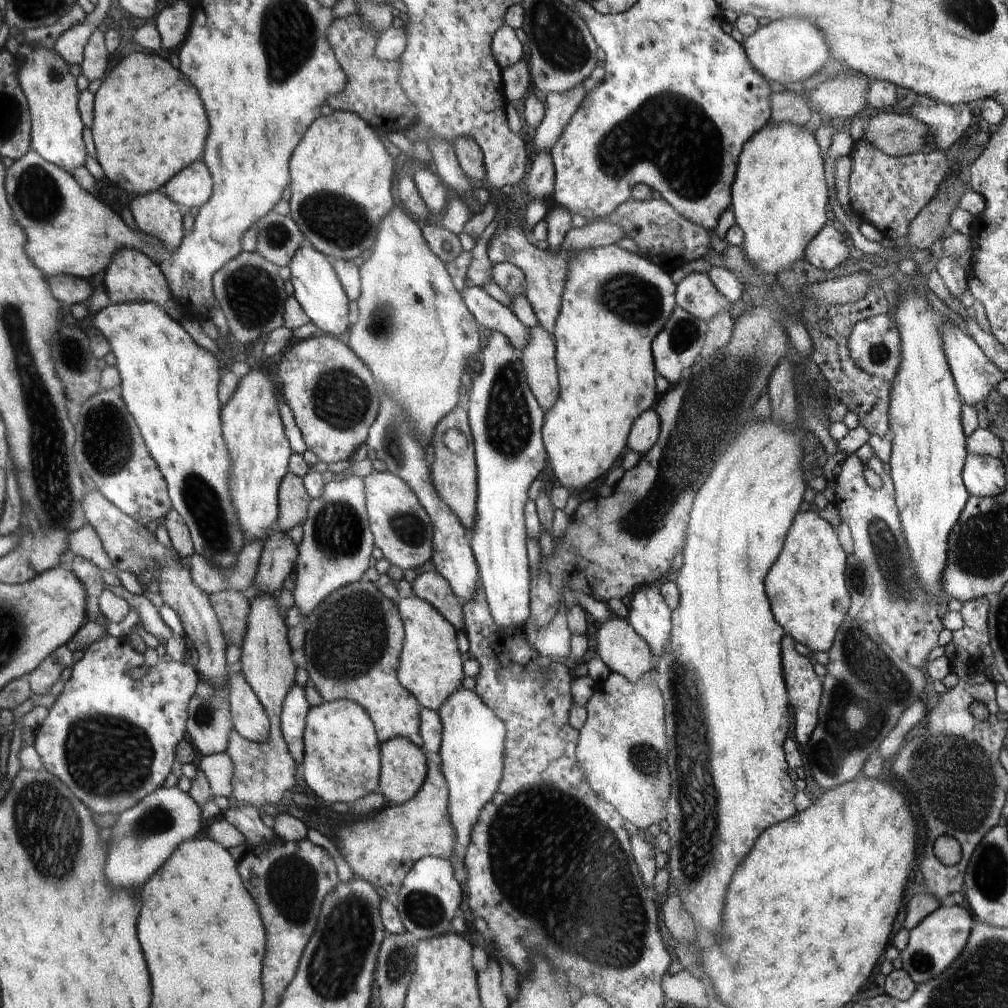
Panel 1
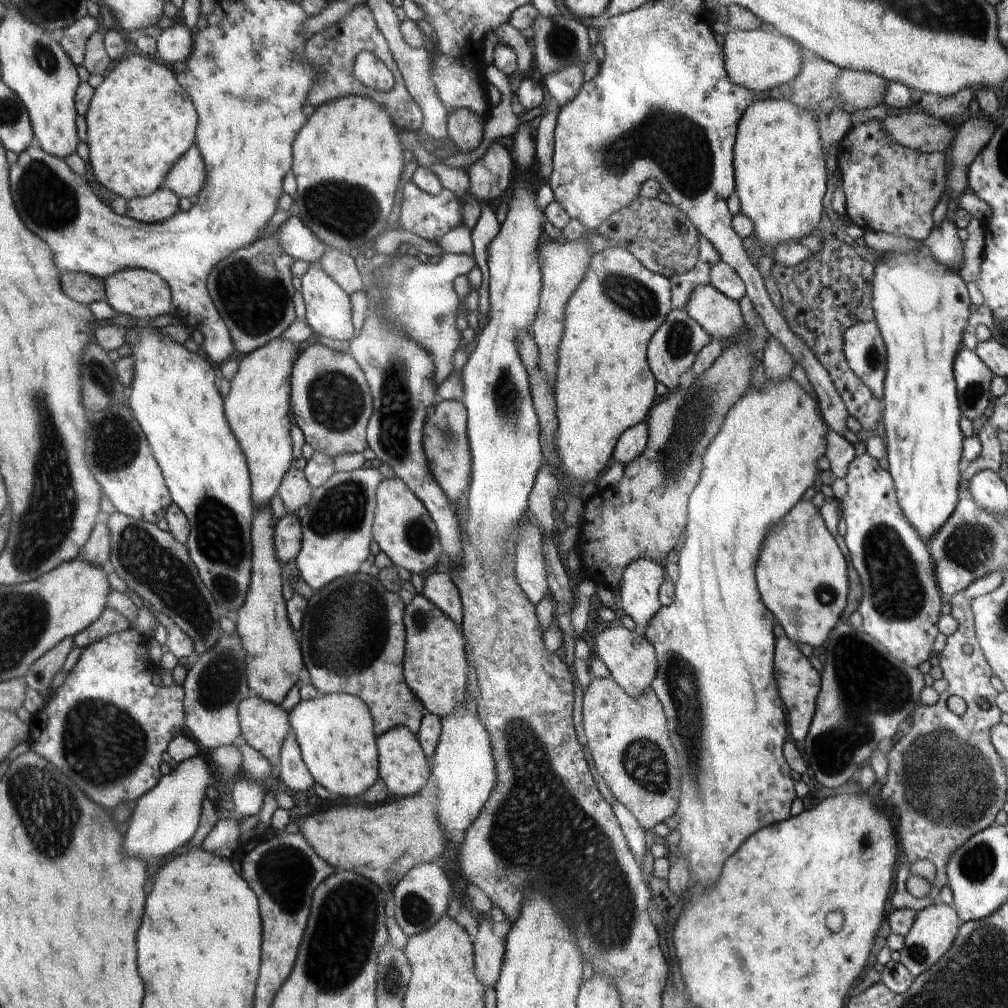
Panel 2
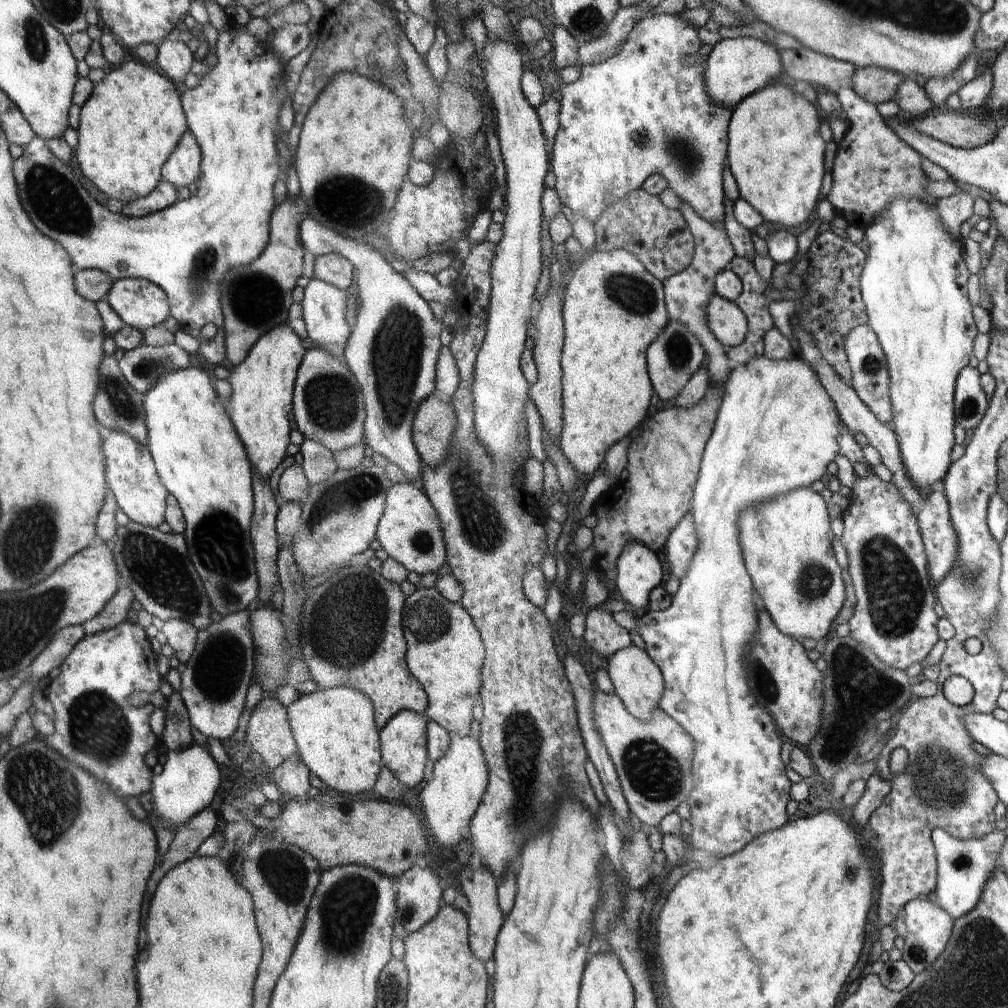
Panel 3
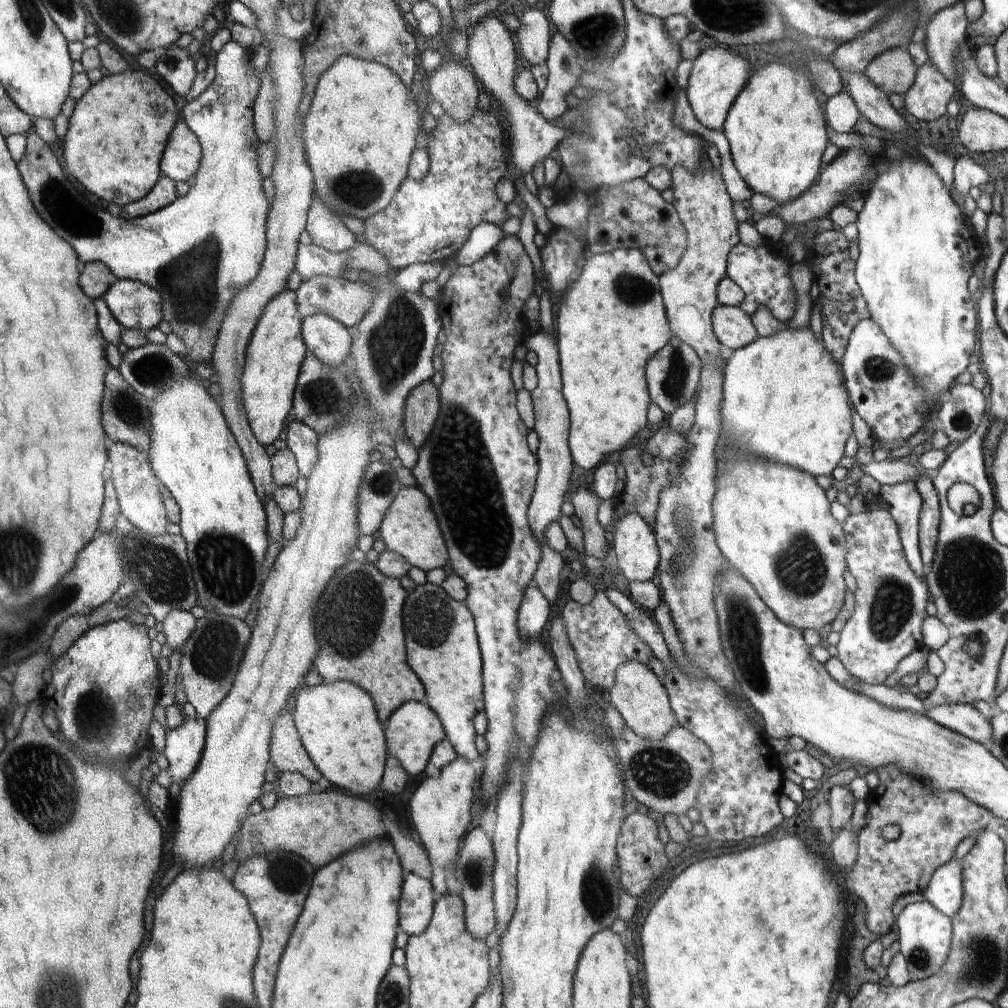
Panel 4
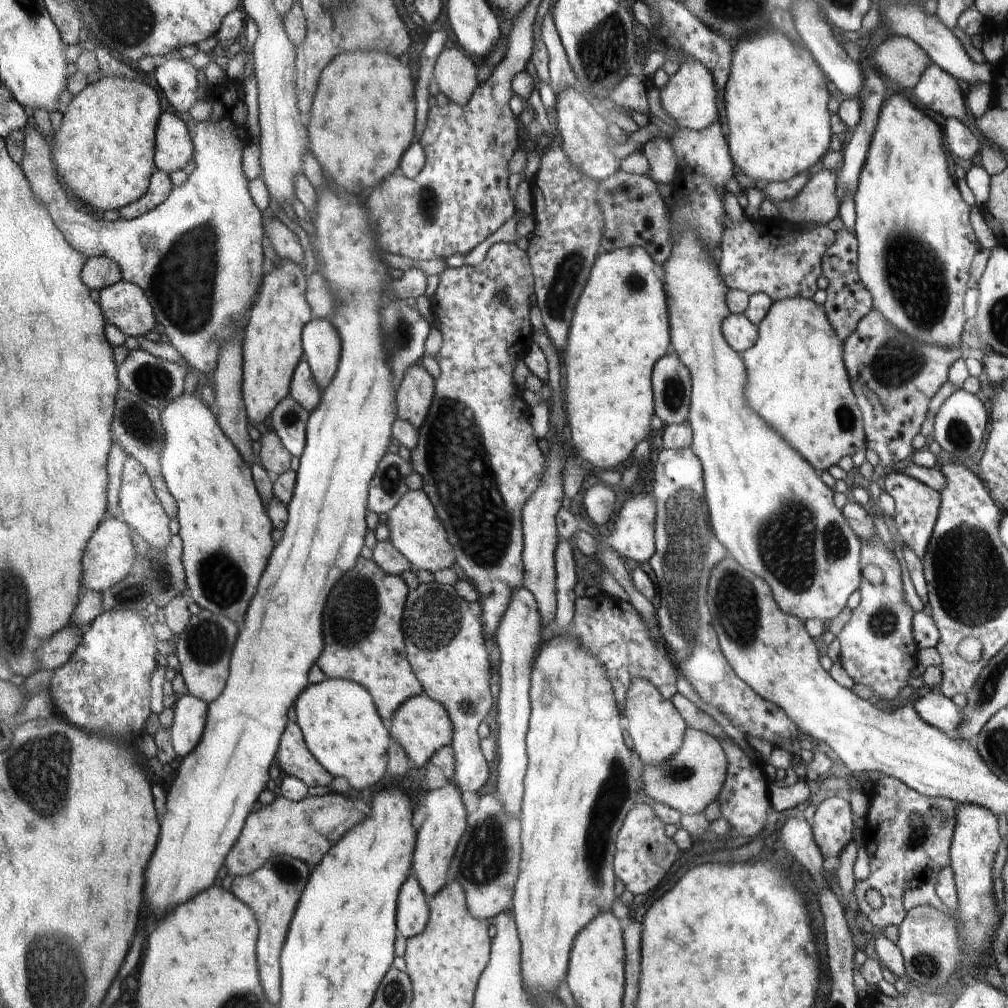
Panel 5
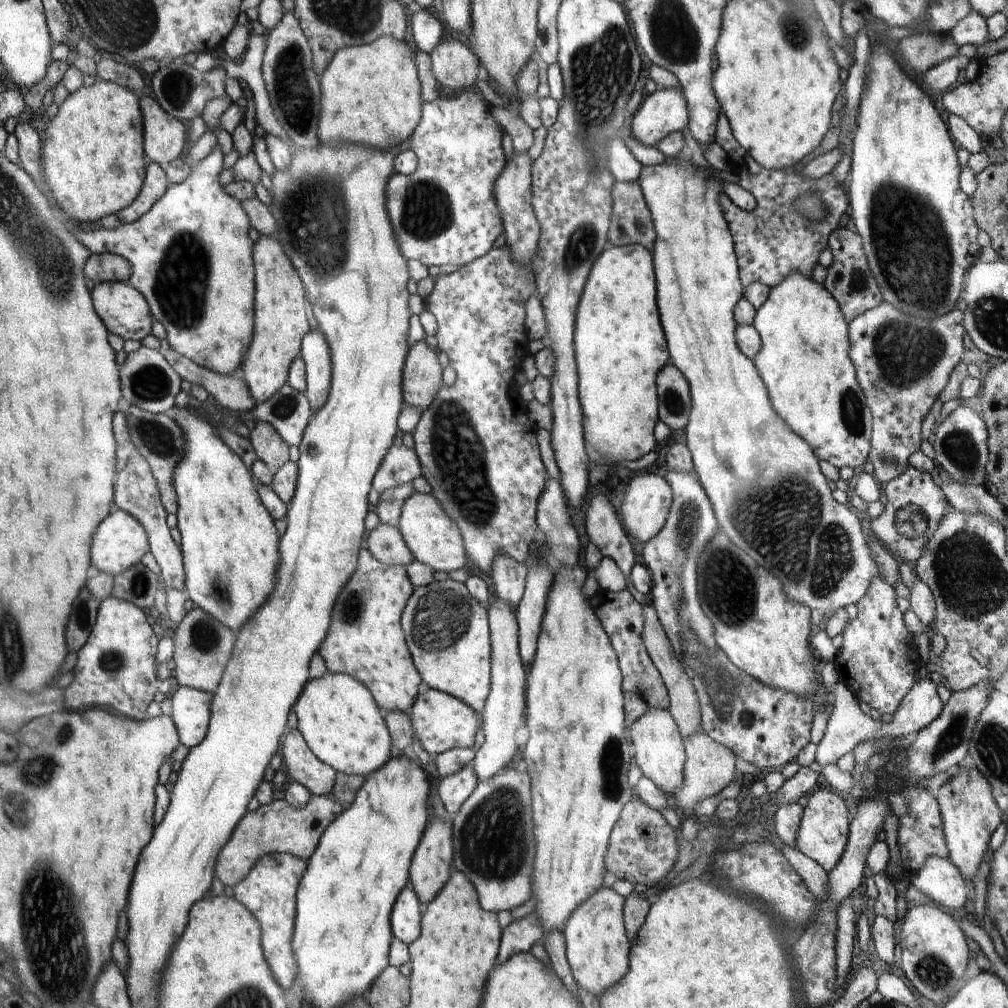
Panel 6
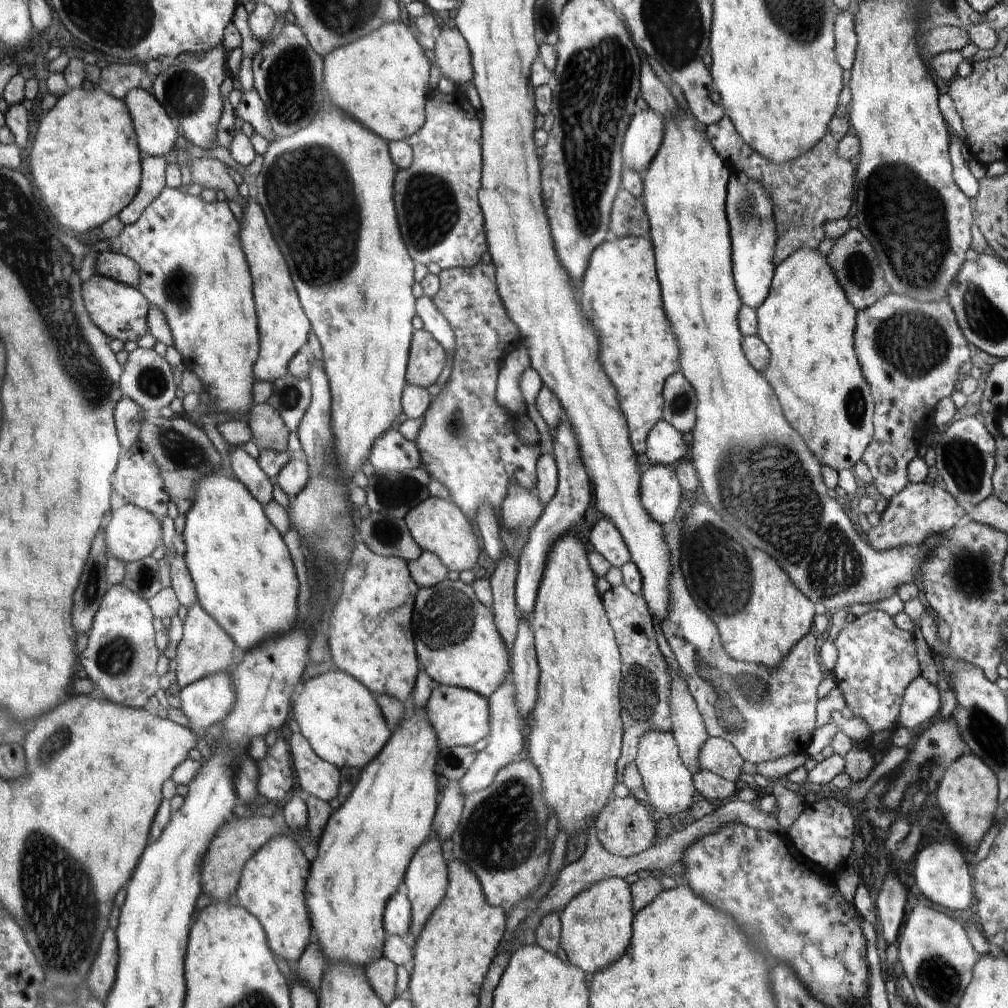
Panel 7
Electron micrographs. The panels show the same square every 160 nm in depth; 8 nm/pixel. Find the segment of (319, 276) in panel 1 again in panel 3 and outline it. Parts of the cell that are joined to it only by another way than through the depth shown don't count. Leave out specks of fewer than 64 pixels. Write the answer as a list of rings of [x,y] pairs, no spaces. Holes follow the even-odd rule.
[[[310,279],[304,288],[301,301],[307,340],[310,345],[318,346],[331,354],[333,348],[346,348],[352,329],[345,319],[346,302],[349,291],[336,288],[320,279]]]

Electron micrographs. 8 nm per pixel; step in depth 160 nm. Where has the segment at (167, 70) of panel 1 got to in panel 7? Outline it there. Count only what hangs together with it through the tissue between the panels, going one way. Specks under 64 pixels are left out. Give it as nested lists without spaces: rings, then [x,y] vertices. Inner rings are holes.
[[[95,86],[91,91],[85,90],[82,87],[79,89],[68,88],[59,97],[58,102],[40,120],[38,131],[36,132],[36,136],[34,136],[34,142],[32,142],[32,150],[30,150],[30,168],[34,184],[37,184],[38,192],[40,192],[39,195],[42,196],[42,202],[46,204],[48,212],[54,216],[54,220],[58,220],[58,224],[62,224],[69,231],[93,231],[94,228],[101,227],[109,218],[117,215],[132,200],[140,186],[140,152],[138,152],[139,144],[136,144],[136,135],[134,134],[132,116],[124,100],[118,100],[115,96],[98,88],[98,86]]]

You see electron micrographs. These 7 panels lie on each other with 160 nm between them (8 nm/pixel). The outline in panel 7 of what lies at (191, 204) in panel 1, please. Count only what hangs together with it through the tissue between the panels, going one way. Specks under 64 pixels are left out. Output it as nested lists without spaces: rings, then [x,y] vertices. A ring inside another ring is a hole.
[[[132,89],[123,100],[136,125],[138,144],[143,154],[162,157],[162,154],[170,152],[178,138],[178,130],[157,97],[146,89]]]

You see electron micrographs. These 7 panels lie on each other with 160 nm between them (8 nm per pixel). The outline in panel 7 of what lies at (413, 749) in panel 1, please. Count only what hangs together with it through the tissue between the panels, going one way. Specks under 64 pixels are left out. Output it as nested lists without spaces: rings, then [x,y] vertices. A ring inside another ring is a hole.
[[[440,685],[432,691],[424,707],[424,712],[437,733],[441,747],[473,747],[478,740],[486,739],[489,736],[489,724],[492,719],[489,700],[487,696],[475,690]]]

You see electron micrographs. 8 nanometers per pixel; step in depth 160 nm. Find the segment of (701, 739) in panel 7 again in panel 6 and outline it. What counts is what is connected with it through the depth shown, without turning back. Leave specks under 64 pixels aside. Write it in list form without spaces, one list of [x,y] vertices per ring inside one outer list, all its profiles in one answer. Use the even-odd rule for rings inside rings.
[[[652,602],[649,606],[642,606],[642,612],[645,618],[645,625],[642,631],[644,646],[664,681],[669,696],[669,705],[667,710],[672,714],[673,719],[677,722],[678,726],[680,726],[682,734],[689,737],[691,734],[701,730],[701,710],[695,688],[693,687],[690,677],[686,674],[686,671],[682,668],[680,661],[674,654],[673,648],[664,632],[660,619],[657,617]]]

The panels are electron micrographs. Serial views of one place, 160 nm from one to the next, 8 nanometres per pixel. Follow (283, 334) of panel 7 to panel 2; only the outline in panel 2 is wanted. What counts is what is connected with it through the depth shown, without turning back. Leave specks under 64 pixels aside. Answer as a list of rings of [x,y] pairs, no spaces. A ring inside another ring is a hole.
[[[271,340],[266,346],[257,348],[242,358],[239,368],[230,381],[228,396],[225,400],[225,411],[229,427],[241,445],[245,459],[249,460],[250,476],[253,479],[253,497],[255,507],[268,507],[270,499],[277,493],[280,480],[286,468],[292,464],[292,440],[290,440],[290,376],[296,366],[296,346],[291,340]]]

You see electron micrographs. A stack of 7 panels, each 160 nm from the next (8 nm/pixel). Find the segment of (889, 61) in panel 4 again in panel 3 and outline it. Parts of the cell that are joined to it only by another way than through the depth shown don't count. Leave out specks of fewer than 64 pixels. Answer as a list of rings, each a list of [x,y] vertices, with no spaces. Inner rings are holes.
[[[858,67],[853,76],[853,88],[861,97],[874,104],[890,101],[906,78],[882,67]]]

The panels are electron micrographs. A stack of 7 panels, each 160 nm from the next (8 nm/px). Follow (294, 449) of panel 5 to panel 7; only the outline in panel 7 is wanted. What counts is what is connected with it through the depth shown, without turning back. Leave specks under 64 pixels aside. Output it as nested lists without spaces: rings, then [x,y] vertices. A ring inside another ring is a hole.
[[[290,374],[281,376],[273,384],[272,396],[267,400],[273,405],[291,431],[298,432],[305,412],[312,405],[312,384],[308,377],[294,378]]]

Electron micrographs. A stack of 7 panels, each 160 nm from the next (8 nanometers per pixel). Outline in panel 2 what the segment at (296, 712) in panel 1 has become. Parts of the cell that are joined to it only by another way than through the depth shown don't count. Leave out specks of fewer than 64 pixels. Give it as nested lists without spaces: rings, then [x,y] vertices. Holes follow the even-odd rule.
[[[291,730],[281,748],[281,759],[278,761],[279,777],[292,792],[304,792],[316,786],[313,776],[304,764],[301,746]]]

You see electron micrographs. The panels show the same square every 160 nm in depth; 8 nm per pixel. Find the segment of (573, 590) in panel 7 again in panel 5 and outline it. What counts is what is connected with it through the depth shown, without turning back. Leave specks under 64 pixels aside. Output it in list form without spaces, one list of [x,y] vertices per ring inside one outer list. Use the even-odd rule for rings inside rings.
[[[569,634],[552,636],[540,652],[536,655],[532,668],[530,686],[531,714],[529,718],[529,730],[526,738],[526,751],[528,764],[526,778],[524,778],[524,800],[522,800],[522,858],[520,865],[520,878],[517,880],[511,912],[516,922],[517,933],[520,934],[521,942],[521,972],[524,977],[526,988],[530,996],[536,998],[540,992],[548,992],[552,998],[557,996],[558,986],[566,982],[568,974],[568,962],[570,962],[570,950],[577,940],[578,932],[588,926],[588,922],[596,920],[604,910],[612,908],[614,896],[614,870],[612,870],[612,858],[614,858],[614,838],[620,834],[624,826],[624,818],[636,802],[636,780],[632,778],[632,764],[630,764],[630,752],[624,746],[624,732],[620,728],[620,712],[616,708],[616,700],[610,686],[609,676],[602,662],[594,656],[590,650],[580,646],[576,637]]]

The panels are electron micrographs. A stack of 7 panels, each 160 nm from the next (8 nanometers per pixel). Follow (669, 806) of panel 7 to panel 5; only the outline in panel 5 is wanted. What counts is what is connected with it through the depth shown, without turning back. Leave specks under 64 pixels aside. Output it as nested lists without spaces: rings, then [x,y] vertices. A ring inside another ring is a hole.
[[[634,680],[629,693],[624,700],[624,712],[627,714],[627,733],[632,747],[637,752],[643,764],[660,764],[670,760],[681,751],[684,743],[688,722],[682,717],[680,710],[671,700],[666,700],[661,690],[650,680]]]

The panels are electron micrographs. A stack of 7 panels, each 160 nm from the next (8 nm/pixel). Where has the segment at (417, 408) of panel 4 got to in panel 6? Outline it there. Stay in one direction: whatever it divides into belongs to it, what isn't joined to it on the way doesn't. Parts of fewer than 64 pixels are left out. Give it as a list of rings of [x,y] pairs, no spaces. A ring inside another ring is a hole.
[[[422,341],[410,347],[405,366],[405,399],[408,405],[426,410],[442,385],[442,367],[436,355],[438,349]]]

